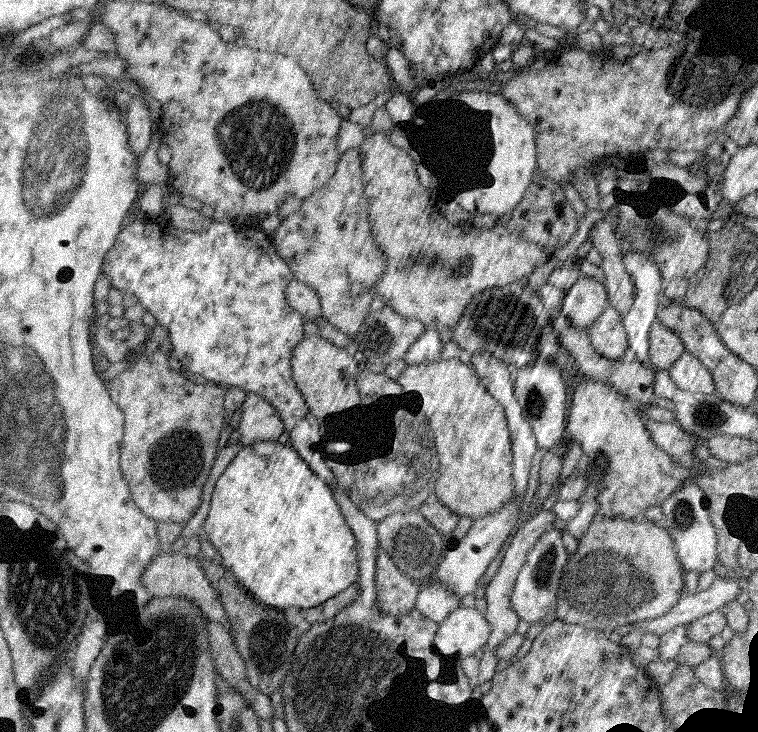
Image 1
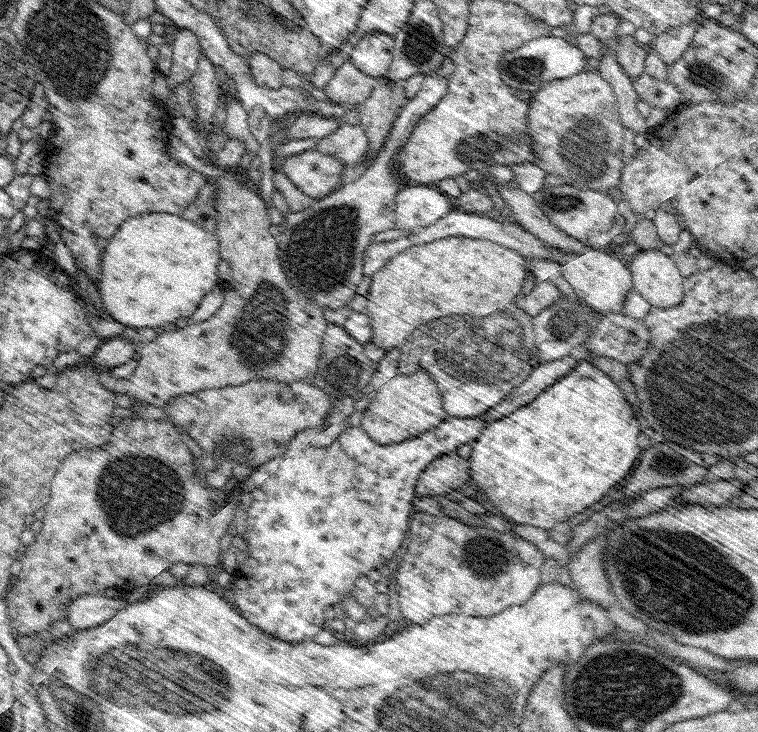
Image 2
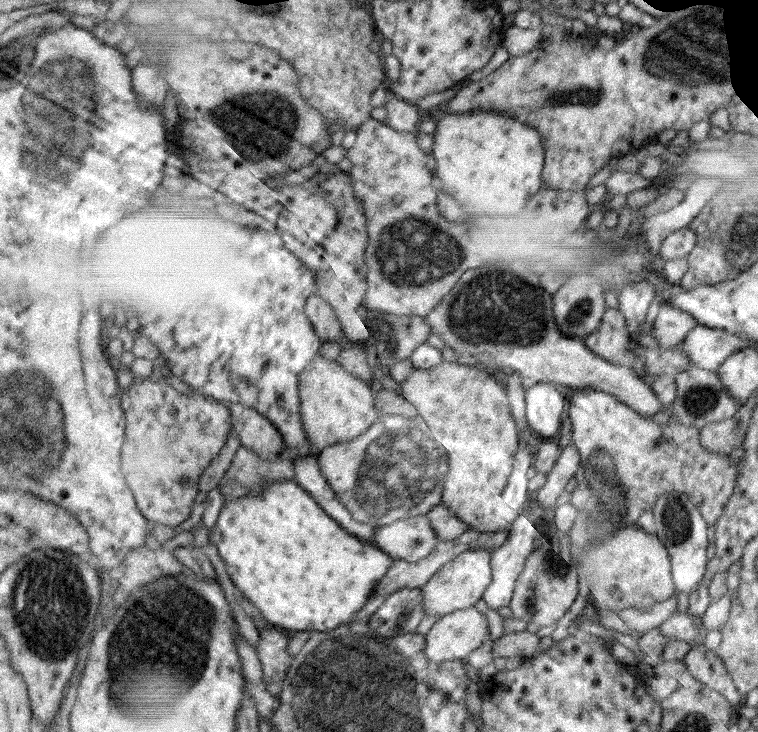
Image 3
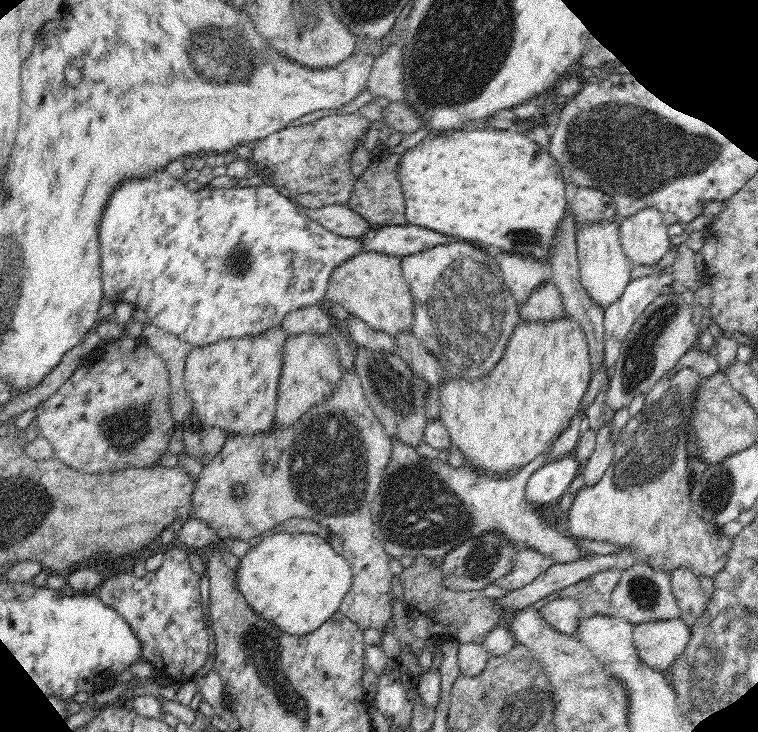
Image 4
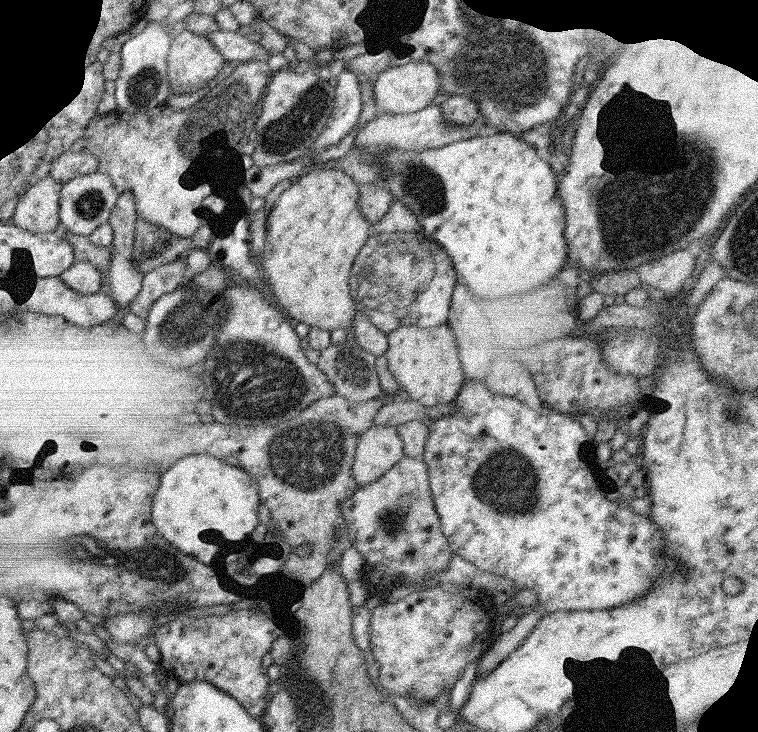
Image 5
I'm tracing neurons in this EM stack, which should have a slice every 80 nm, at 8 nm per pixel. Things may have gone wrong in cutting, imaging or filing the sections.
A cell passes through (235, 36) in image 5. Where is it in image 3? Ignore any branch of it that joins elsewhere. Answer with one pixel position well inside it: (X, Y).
(635, 620)

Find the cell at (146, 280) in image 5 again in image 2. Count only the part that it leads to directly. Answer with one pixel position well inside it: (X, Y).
(348, 144)

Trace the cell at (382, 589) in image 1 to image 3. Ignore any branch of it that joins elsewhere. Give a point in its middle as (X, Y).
(401, 614)

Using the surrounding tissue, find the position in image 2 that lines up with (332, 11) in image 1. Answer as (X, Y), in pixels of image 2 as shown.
(13, 422)

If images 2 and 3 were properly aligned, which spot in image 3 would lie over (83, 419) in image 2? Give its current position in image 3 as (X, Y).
(335, 80)

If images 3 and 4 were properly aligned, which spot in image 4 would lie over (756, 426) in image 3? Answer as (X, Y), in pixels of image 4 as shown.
(705, 629)

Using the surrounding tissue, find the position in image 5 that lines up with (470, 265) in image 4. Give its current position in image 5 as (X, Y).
(426, 257)

